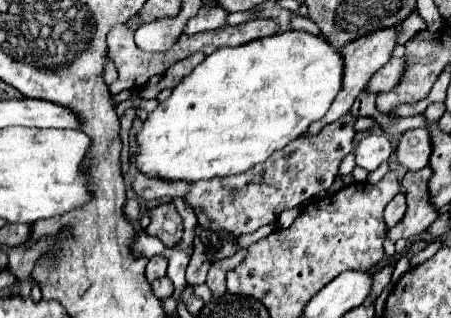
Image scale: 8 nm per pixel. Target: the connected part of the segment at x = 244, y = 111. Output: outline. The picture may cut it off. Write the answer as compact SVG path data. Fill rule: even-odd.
M286 31L286 33L278 33L278 35L270 35L270 37L262 37L258 41L250 41L246 45L238 45L238 47L222 47L218 51L214 51L212 55L208 55L170 95L170 101L166 99L164 103L158 105L156 111L152 111L148 115L148 119L144 121L142 131L138 133L138 155L136 155L136 165L142 173L148 175L158 175L164 179L186 179L186 181L200 181L200 179L212 179L212 177L226 177L226 175L238 175L244 173L248 169L252 169L254 165L266 161L274 151L284 149L290 141L298 139L300 135L306 133L306 129L322 119L326 115L326 111L330 109L332 101L336 99L338 91L342 89L342 55L340 51L336 51L330 43L326 43L324 35L312 35L308 31Z

